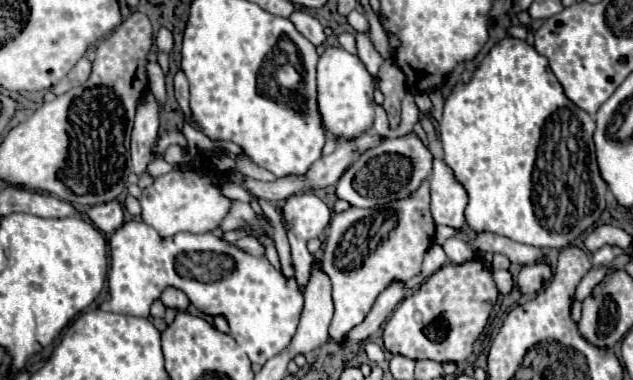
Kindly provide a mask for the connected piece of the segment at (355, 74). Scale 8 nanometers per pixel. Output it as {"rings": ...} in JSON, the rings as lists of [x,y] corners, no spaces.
{"rings":[[[329,46],[317,64],[317,106],[325,132],[339,140],[353,140],[371,130],[375,120],[373,90],[375,78],[363,68],[363,62],[343,48]]]}

